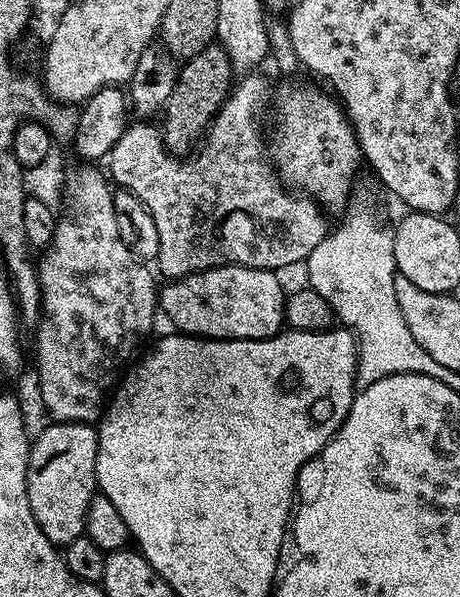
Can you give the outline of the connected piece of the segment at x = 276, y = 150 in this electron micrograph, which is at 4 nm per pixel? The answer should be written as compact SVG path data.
M291 80L288 86L283 86L273 98L273 110L275 106L275 131L270 131L269 134L269 161L275 168L275 173L281 179L282 185L290 188L295 192L302 192L308 198L314 198L316 203L324 211L332 212L331 210L337 210L337 212L343 212L347 207L347 201L350 198L351 185L354 184L354 180L358 177L361 171L361 151L359 148L359 141L355 135L355 130L351 126L350 120L347 118L347 112L343 109L338 97L332 96L322 85L316 84L314 81L311 82L293 82L297 80Z

